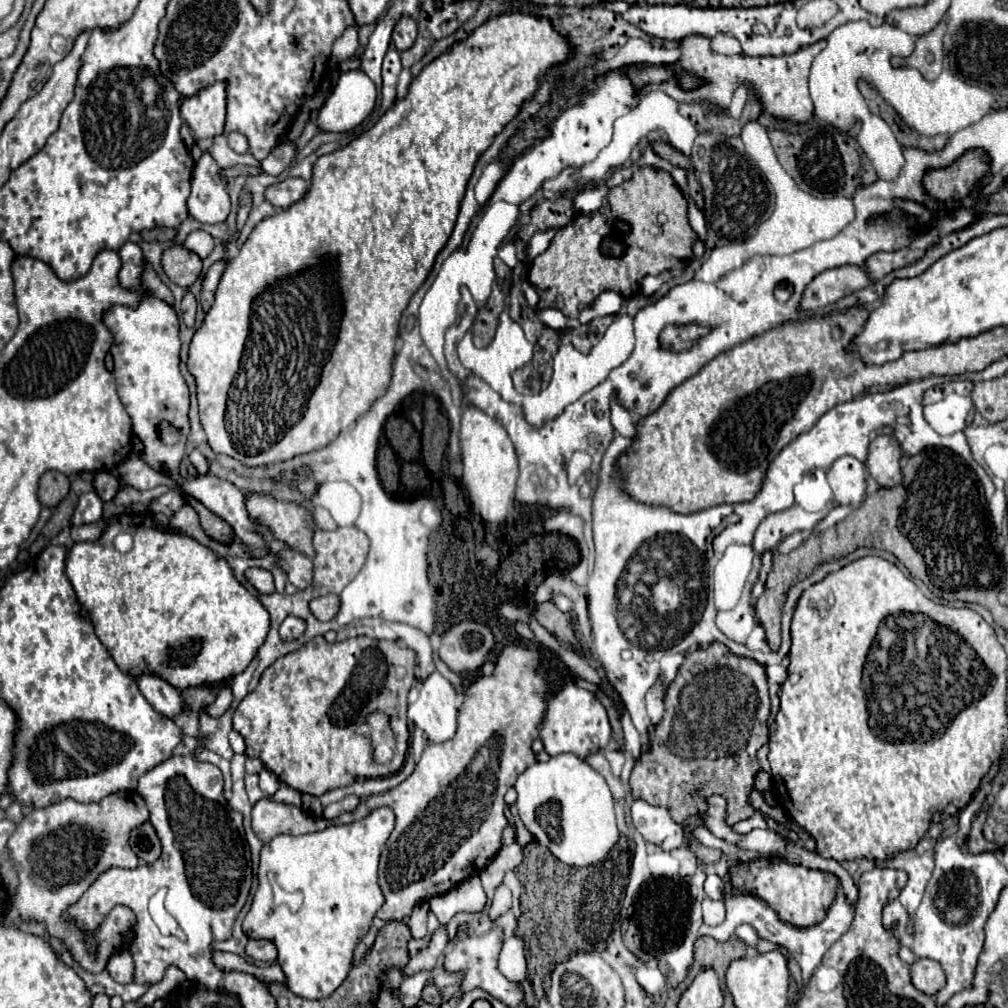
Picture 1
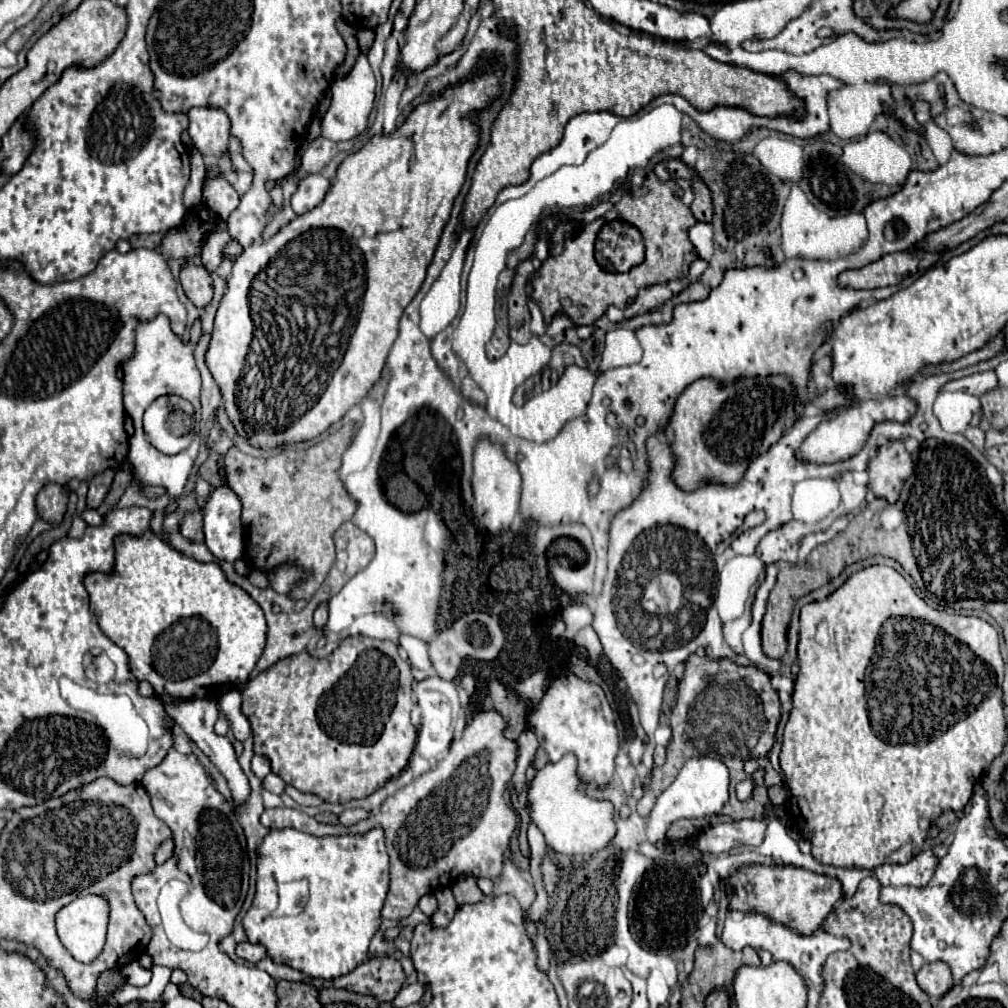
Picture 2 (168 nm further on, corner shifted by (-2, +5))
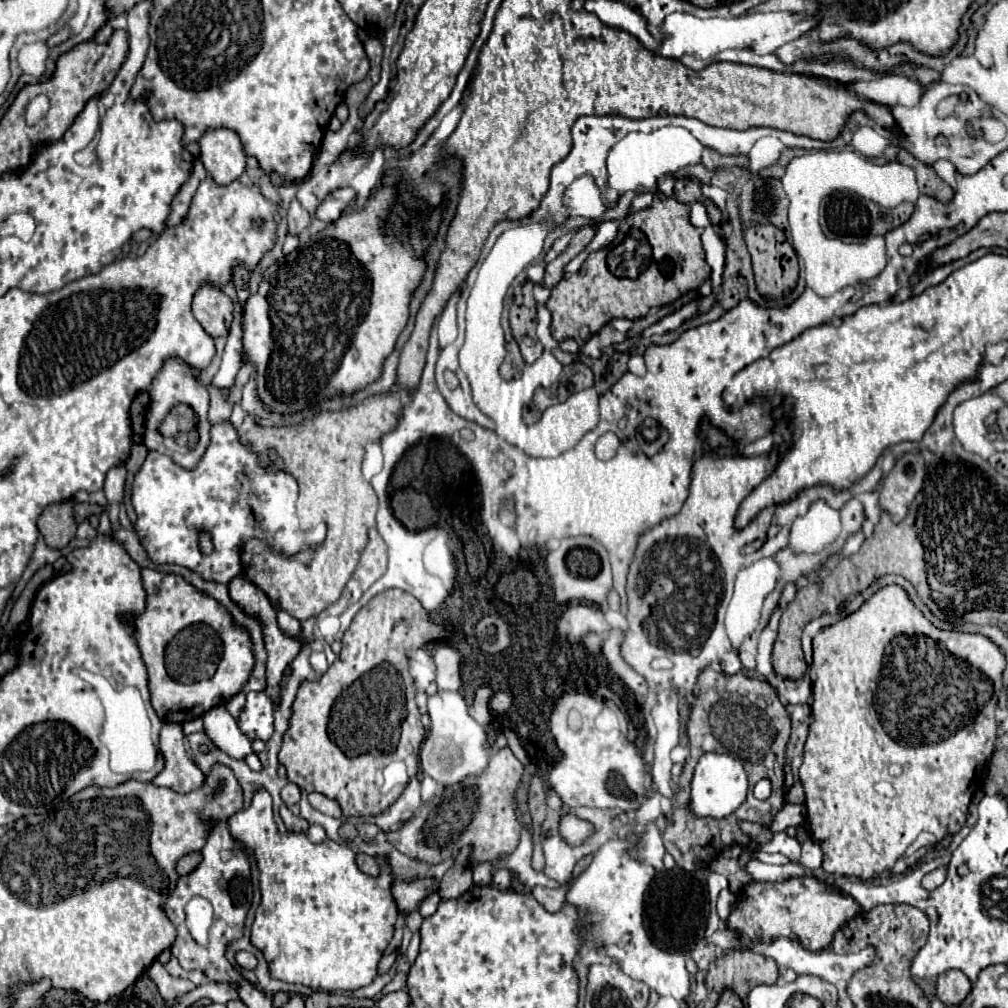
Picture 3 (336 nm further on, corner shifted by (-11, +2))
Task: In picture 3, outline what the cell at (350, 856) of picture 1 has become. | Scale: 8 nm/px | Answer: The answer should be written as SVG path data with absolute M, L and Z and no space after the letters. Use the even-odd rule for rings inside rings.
M264 788L254 790L251 805L238 810L234 816L230 816L228 818L228 824L230 824L230 832L236 838L236 842L240 842L246 850L254 850L254 856L256 856L256 862L258 862L262 904L256 910L256 918L254 918L254 924L252 924L252 936L250 936L250 940L264 954L264 958L266 958L266 962L270 966L272 976L278 978L278 980L284 980L284 982L302 982L304 986L310 986L314 990L322 988L322 990L328 990L328 992L356 990L356 988L362 988L362 986L370 984L376 978L376 974L378 974L378 962L380 962L386 946L392 940L394 922L396 922L396 916L398 916L398 908L396 908L394 898L390 894L390 886L392 886L392 866L390 866L390 862L384 856L374 856L376 862L378 862L378 866L380 866L380 874L374 878L374 876L368 876L368 874L360 872L360 868L354 862L354 852L346 844L338 844L334 840L324 840L322 844L312 844L306 838L306 834L278 834L276 824L274 824L272 799L270 794L268 794L268 790L264 790Z

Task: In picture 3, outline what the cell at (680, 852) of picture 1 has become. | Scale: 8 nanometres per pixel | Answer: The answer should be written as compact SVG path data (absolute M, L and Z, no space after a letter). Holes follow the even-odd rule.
M784 804L784 808L776 814L776 818L772 818L770 830L776 834L776 832L786 830L788 826L798 826L802 824L804 816L806 816L804 804Z

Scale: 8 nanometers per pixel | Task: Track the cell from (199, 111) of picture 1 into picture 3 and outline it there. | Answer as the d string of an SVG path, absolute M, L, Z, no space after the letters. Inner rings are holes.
M212 128L200 138L200 160L218 184L236 180L246 168L246 152L234 130Z

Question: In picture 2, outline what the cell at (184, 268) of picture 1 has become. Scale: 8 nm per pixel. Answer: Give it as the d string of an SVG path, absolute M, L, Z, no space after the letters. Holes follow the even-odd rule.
M187 263L181 271L181 285L185 295L189 297L189 301L197 307L209 307L211 299L213 299L213 279L211 275L203 269L197 267L193 263Z

